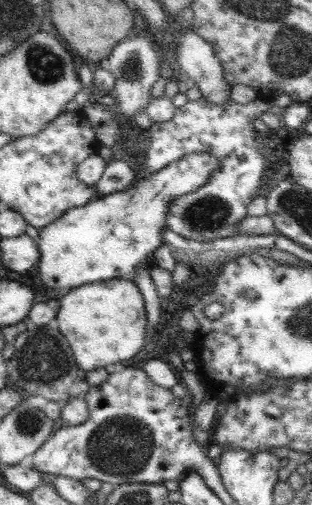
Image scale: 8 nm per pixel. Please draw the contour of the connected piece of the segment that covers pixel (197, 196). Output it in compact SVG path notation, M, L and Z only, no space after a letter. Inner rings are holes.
M201 98L177 107L170 121L152 126L149 135L153 139L142 169L144 179L191 154L205 152L217 160L216 170L210 174L208 182L168 202L167 229L198 243L239 234L240 221L248 215L246 207L263 191L269 176L267 162L256 149L257 130L254 128L254 119L266 110L273 110L273 103L258 98L248 104L231 102L226 105L216 105Z

